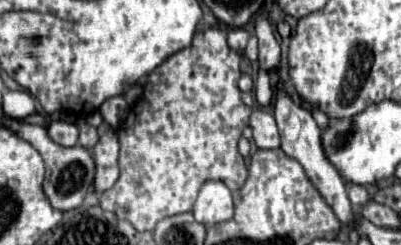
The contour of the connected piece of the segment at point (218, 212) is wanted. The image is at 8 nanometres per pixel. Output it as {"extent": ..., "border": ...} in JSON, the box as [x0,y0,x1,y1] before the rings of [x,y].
{"extent":[193,182,233,228],"border":[[[205,182],[193,204],[193,216],[205,228],[233,218],[231,192],[223,182]]]}

